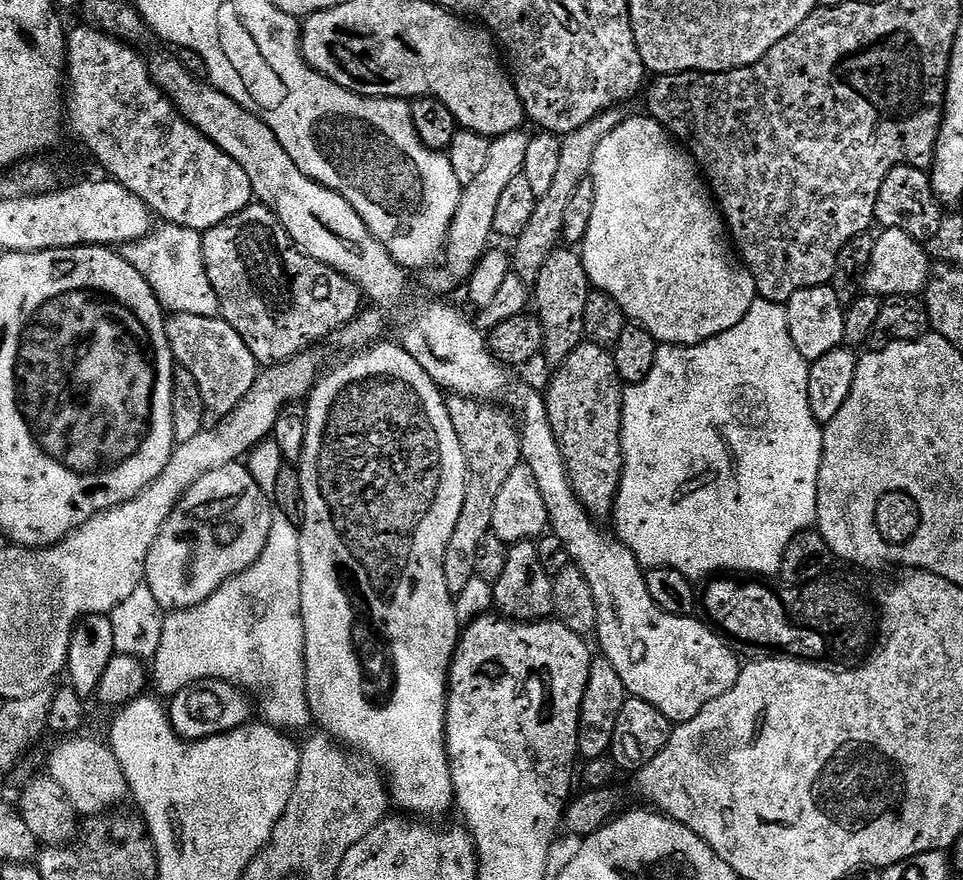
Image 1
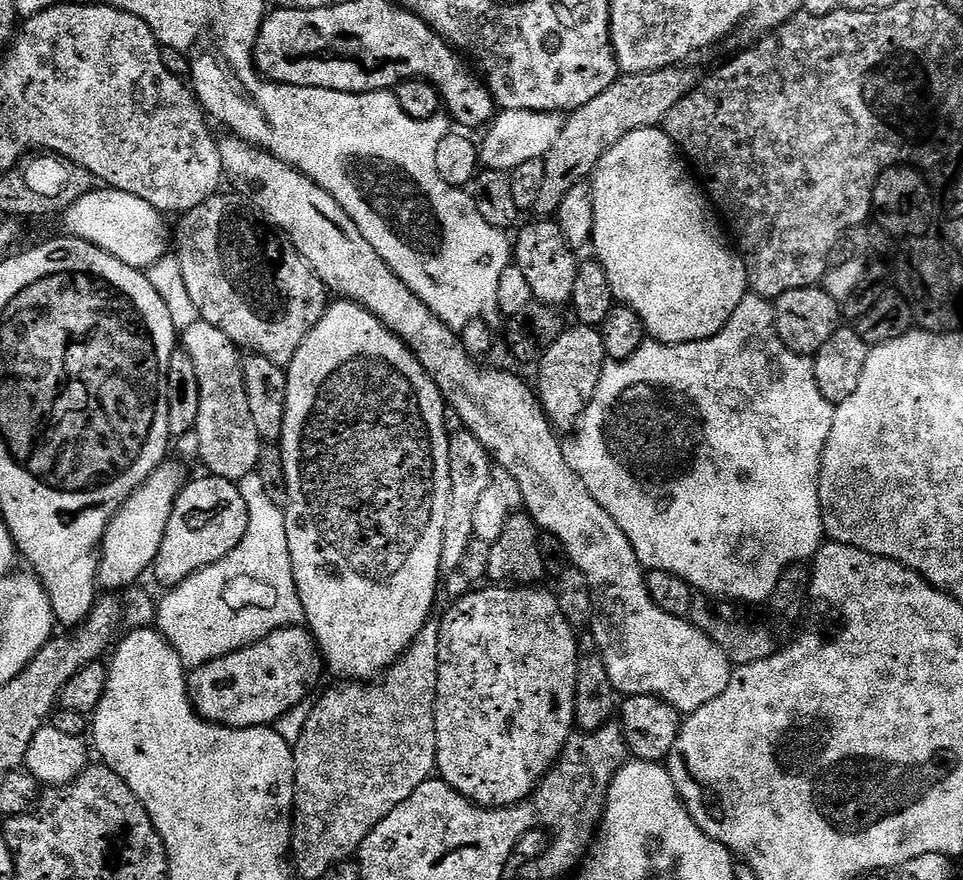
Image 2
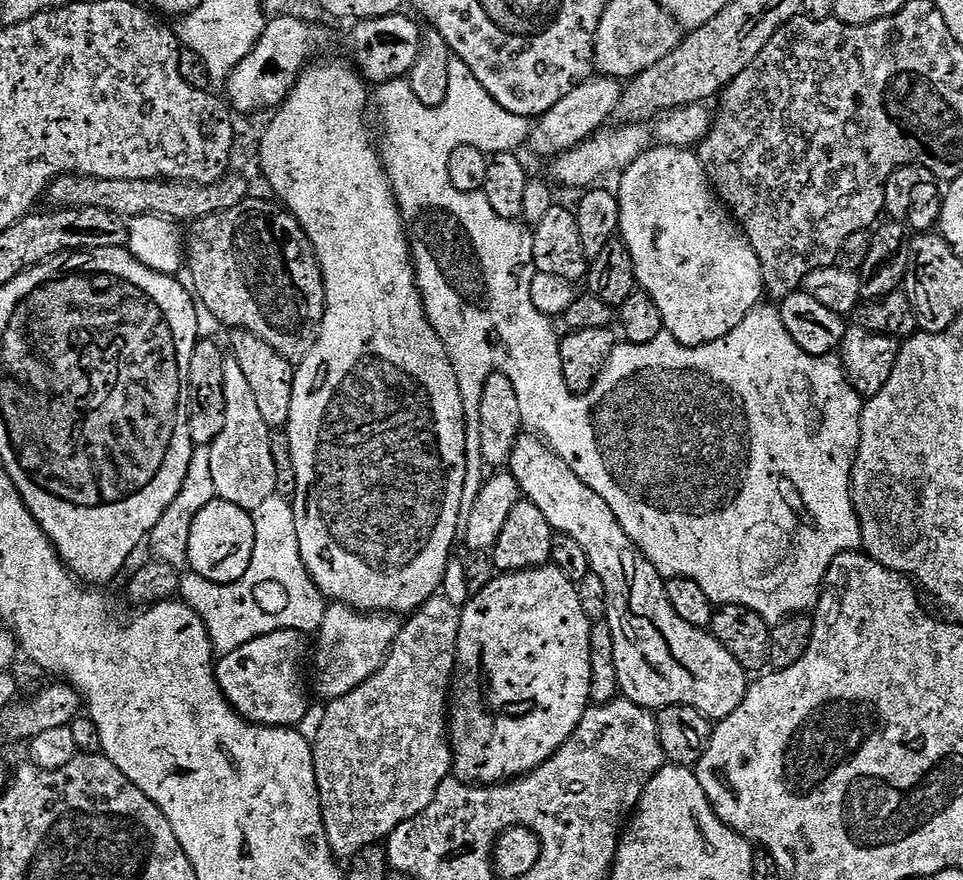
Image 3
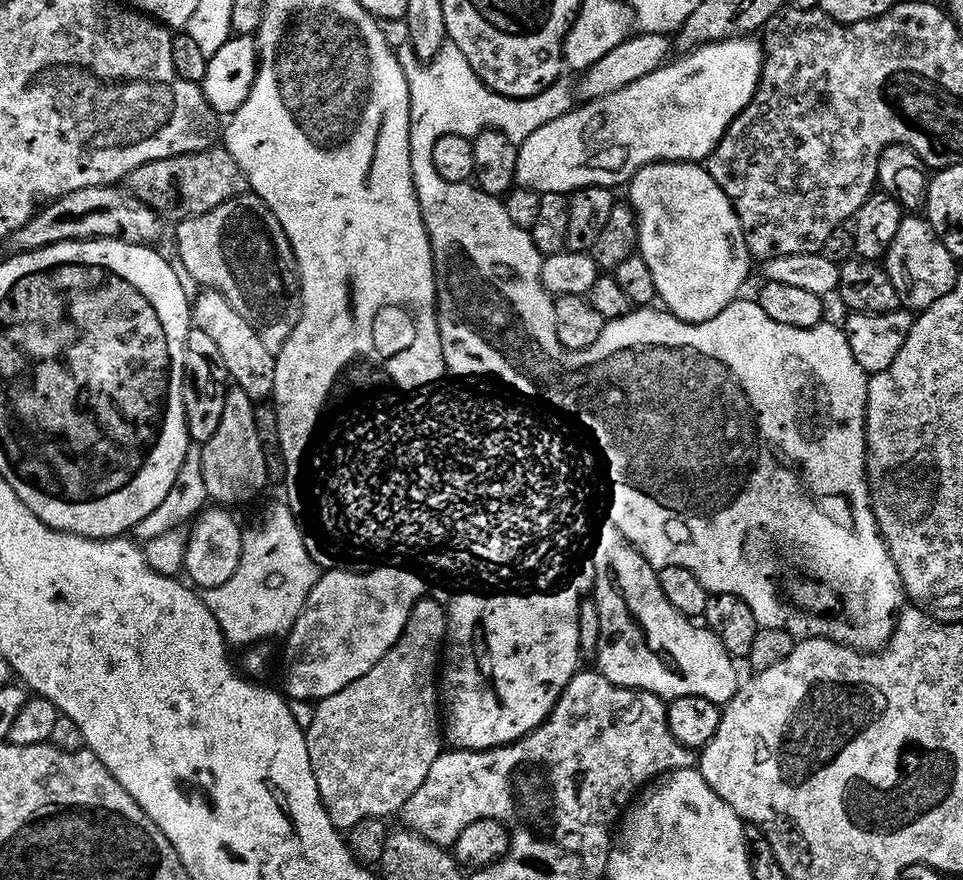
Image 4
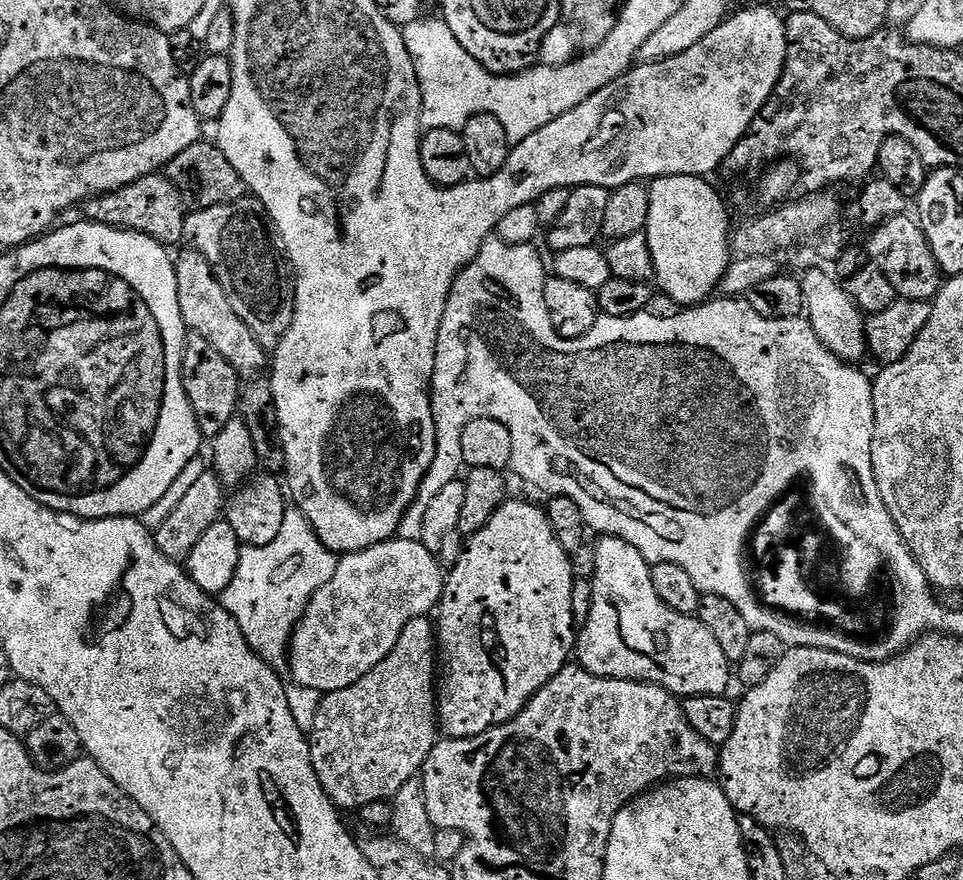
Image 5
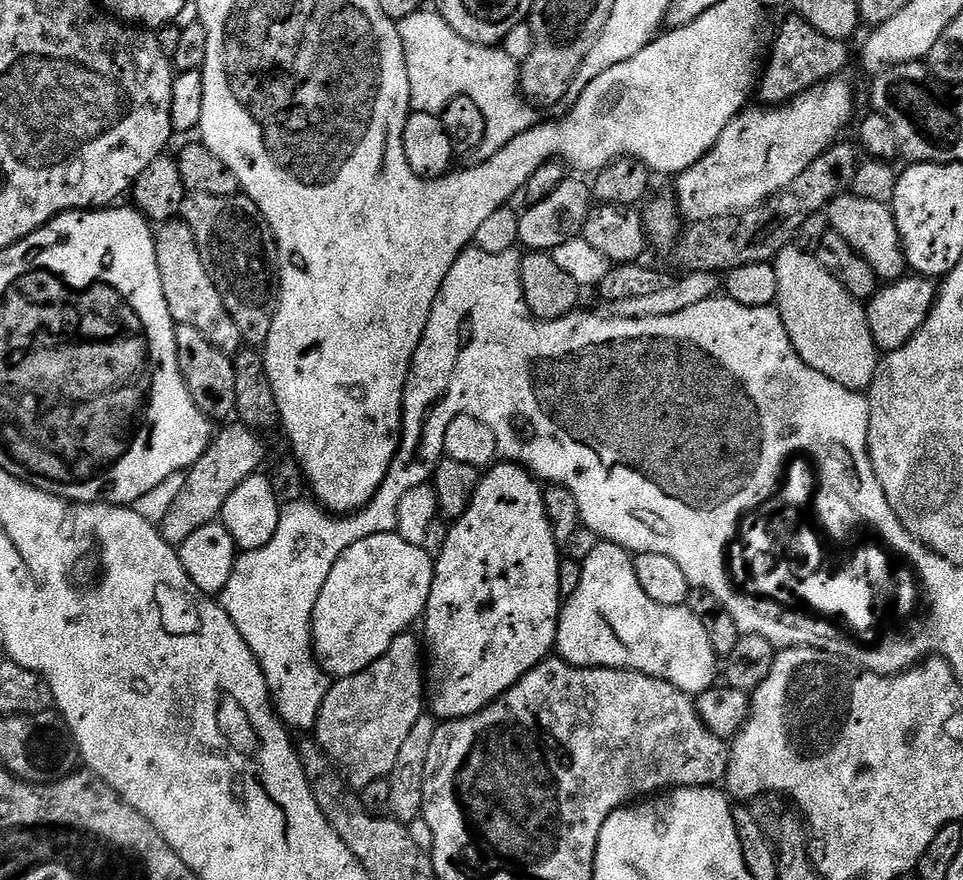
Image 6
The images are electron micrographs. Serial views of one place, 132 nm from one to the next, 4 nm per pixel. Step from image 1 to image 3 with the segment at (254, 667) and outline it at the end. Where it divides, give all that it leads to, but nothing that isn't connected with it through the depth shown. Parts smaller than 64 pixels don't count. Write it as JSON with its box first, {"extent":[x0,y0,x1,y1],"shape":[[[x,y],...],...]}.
{"extent":[179,526,300,656],"shape":[[[285,526],[285,528],[261,527],[260,544],[256,545],[256,564],[252,564],[251,571],[245,576],[236,587],[229,587],[226,584],[215,584],[206,578],[202,578],[197,572],[185,571],[180,578],[179,595],[183,603],[189,608],[193,608],[202,618],[202,622],[208,631],[208,637],[213,649],[220,656],[229,656],[238,646],[246,642],[254,642],[254,638],[262,638],[271,632],[281,632],[280,620],[278,620],[278,610],[280,606],[276,600],[264,600],[264,586],[256,586],[258,582],[266,580],[266,570],[264,568],[286,568],[288,560],[292,554],[300,554],[298,544],[298,534],[295,528]]]}

